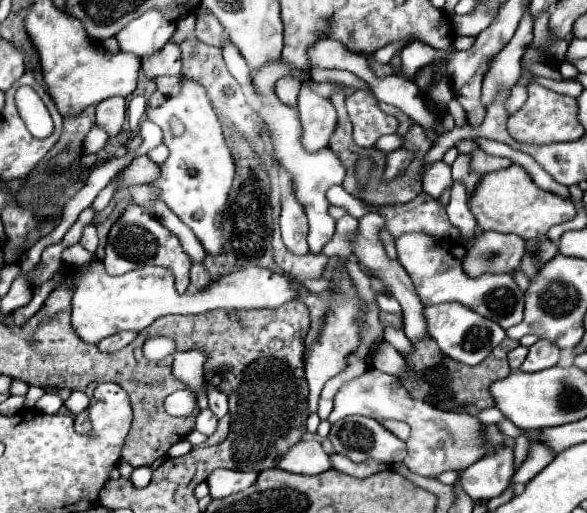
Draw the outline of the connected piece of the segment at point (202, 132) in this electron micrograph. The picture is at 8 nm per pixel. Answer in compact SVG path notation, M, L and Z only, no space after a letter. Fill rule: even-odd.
M184 81L180 95L170 97L162 107L146 109L146 119L162 129L164 145L170 149L168 159L160 165L160 177L154 181L154 187L160 191L160 199L194 231L208 255L220 255L224 251L226 237L218 225L234 179L234 161L206 89L196 81ZM172 117L180 119L184 125L184 133L180 137L170 131Z

